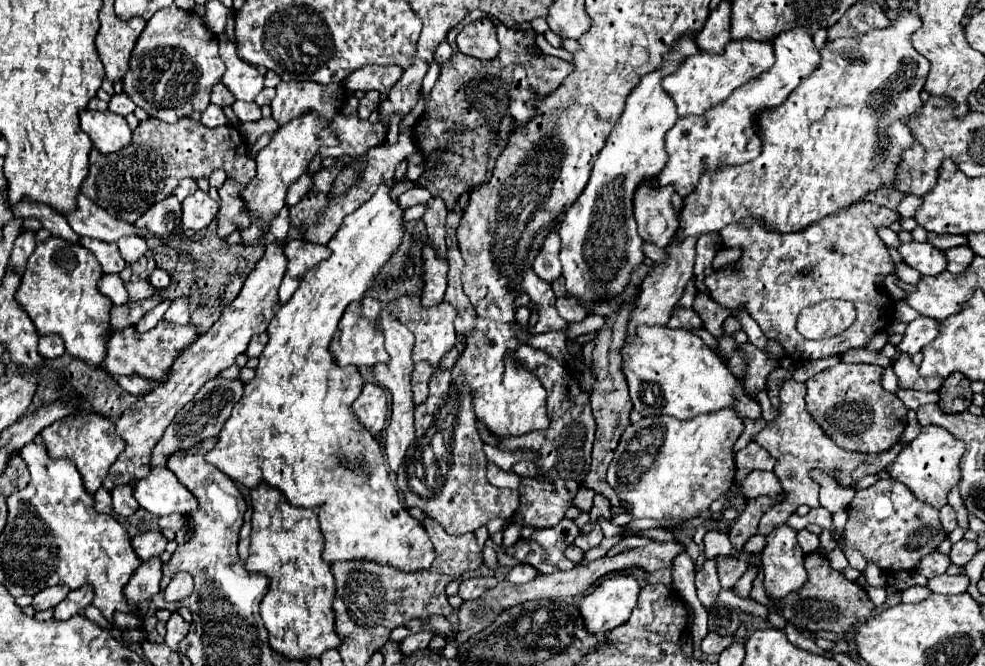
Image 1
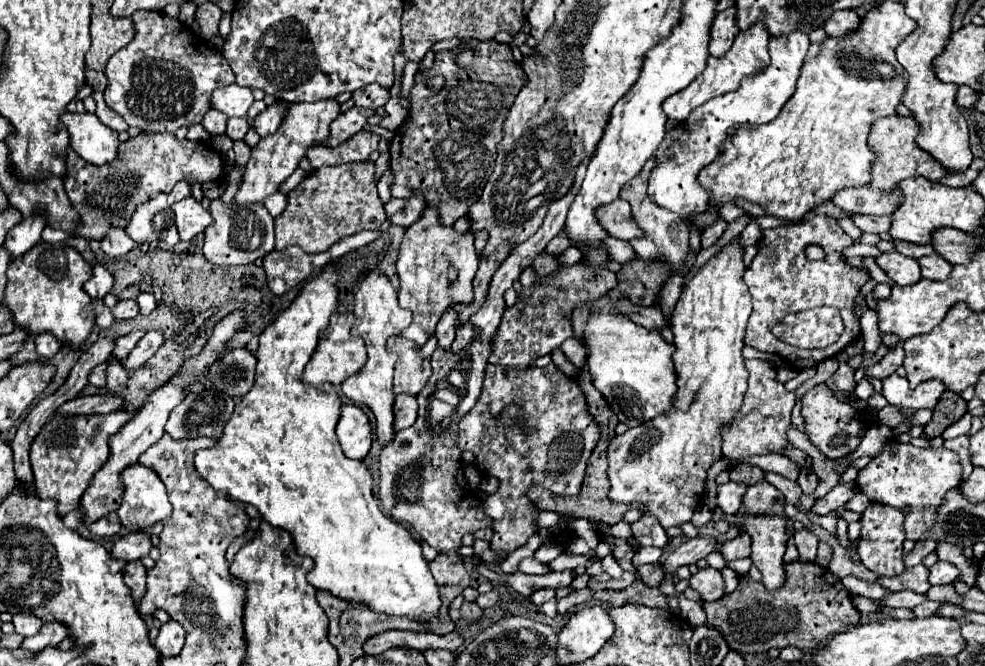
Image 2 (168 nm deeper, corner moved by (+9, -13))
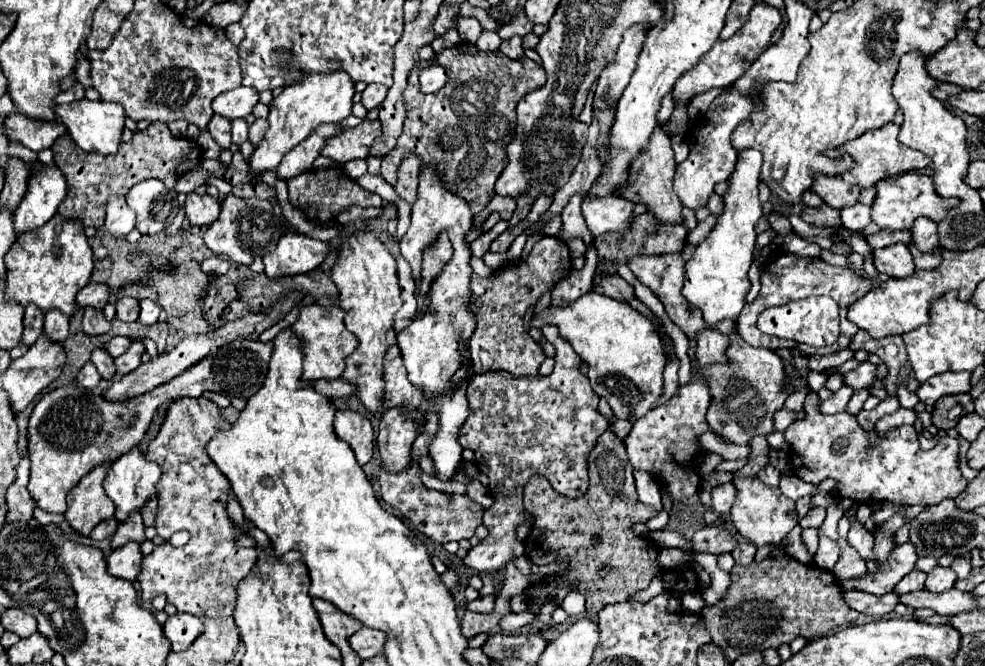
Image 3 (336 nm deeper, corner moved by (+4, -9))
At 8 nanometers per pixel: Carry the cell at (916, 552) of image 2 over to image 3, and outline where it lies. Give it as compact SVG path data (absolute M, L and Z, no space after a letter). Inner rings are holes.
M906 542L902 546L896 546L890 560L880 564L880 570L876 574L866 572L862 578L858 580L842 580L842 588L850 590L850 588L858 588L870 594L886 594L892 592L892 588L914 568L918 560L918 552L916 546L912 542Z

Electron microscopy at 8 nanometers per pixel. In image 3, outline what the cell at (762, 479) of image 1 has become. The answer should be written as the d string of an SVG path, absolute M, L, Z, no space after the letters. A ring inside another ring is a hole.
M732 482L720 484L712 490L712 508L720 514L728 514L734 500L736 500L736 488Z

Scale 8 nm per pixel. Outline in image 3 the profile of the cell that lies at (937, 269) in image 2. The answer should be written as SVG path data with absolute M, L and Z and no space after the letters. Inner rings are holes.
M910 246L910 252L912 252L912 256L914 256L916 268L920 268L920 270L938 268L940 262L942 262L942 256L940 256L940 254L924 254L924 252L920 252L916 246Z

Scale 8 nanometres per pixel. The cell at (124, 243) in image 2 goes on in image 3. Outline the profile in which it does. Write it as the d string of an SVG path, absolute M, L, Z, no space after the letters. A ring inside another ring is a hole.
M110 196L106 206L106 224L104 228L114 238L126 238L136 224L136 214L128 208L124 196Z

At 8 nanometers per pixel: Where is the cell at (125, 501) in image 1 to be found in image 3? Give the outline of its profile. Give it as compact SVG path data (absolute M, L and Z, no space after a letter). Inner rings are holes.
M108 518L108 520L100 522L100 524L92 530L90 538L94 538L94 540L110 538L110 536L112 536L112 532L116 532L116 528L118 528L118 520L116 520L116 518Z

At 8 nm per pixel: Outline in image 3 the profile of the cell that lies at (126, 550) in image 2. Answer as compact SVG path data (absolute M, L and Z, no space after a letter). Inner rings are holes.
M134 512L126 522L120 522L120 524L118 524L116 534L112 536L112 548L114 548L114 550L116 550L116 548L122 548L122 546L128 544L128 542L138 542L138 544L146 542L144 530L146 530L146 526L144 526L144 522L142 522L142 516L140 516L138 512Z

